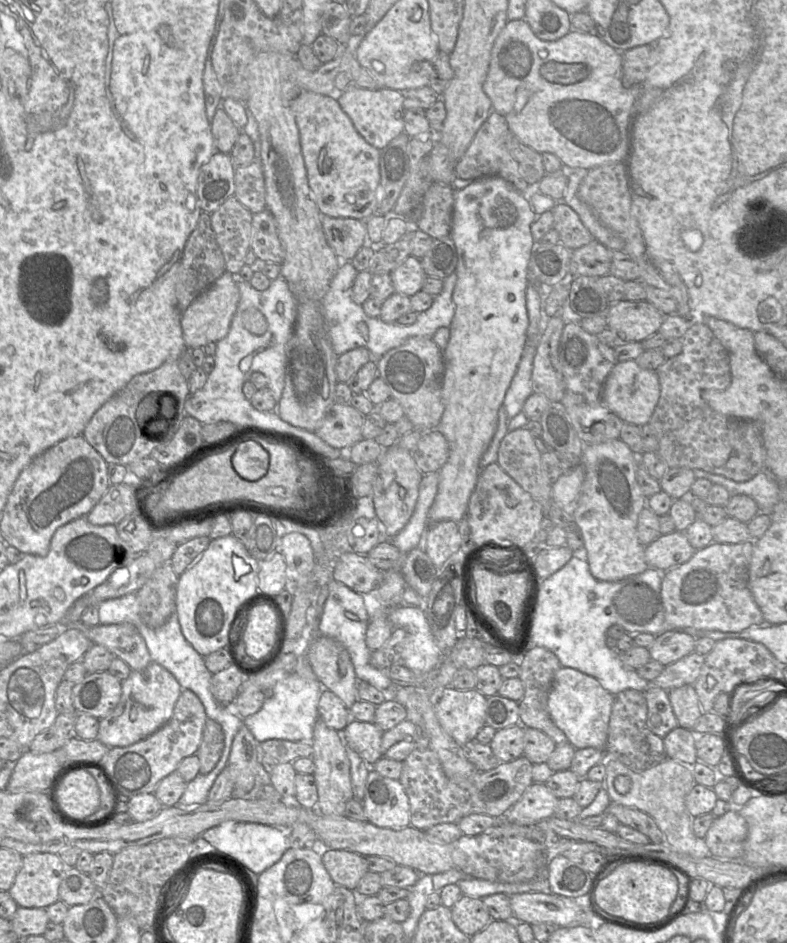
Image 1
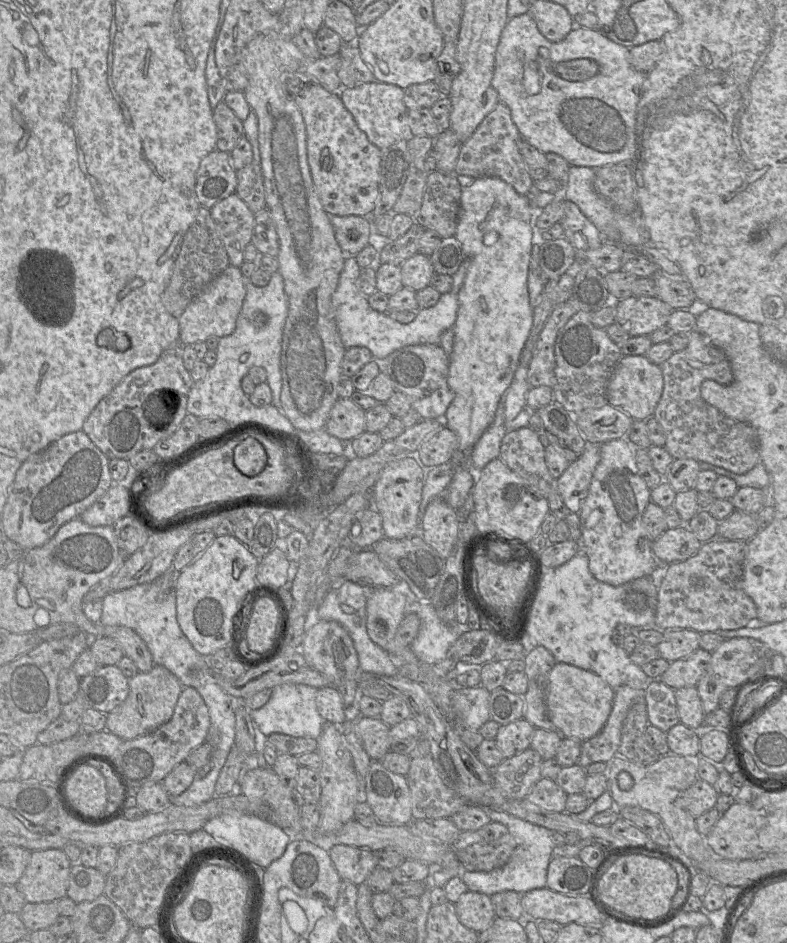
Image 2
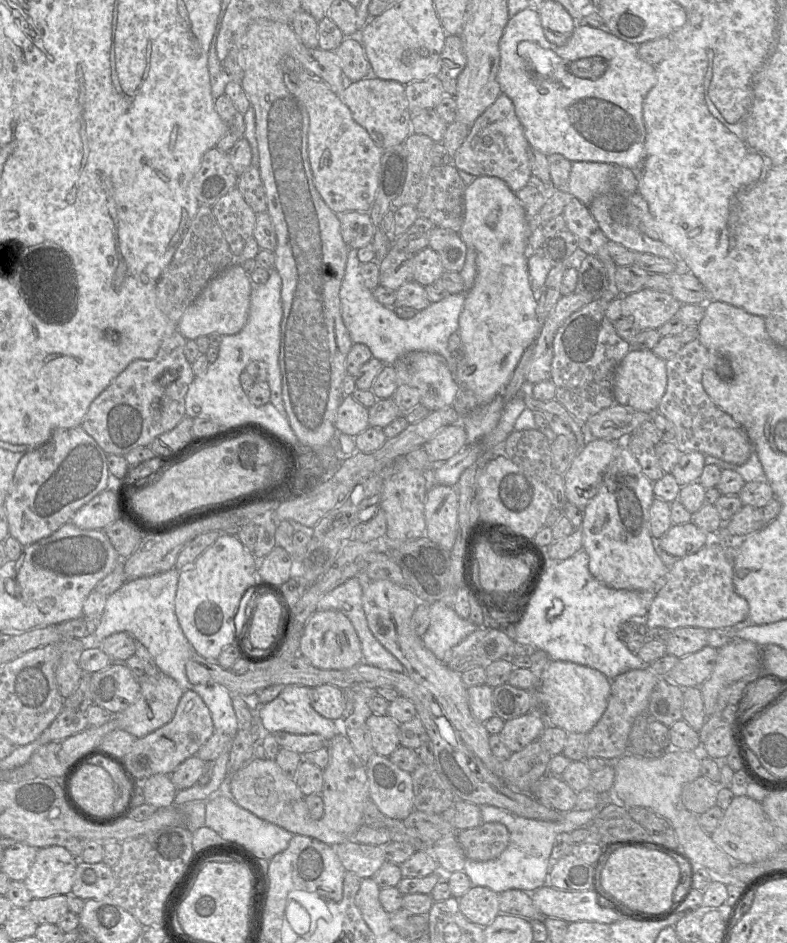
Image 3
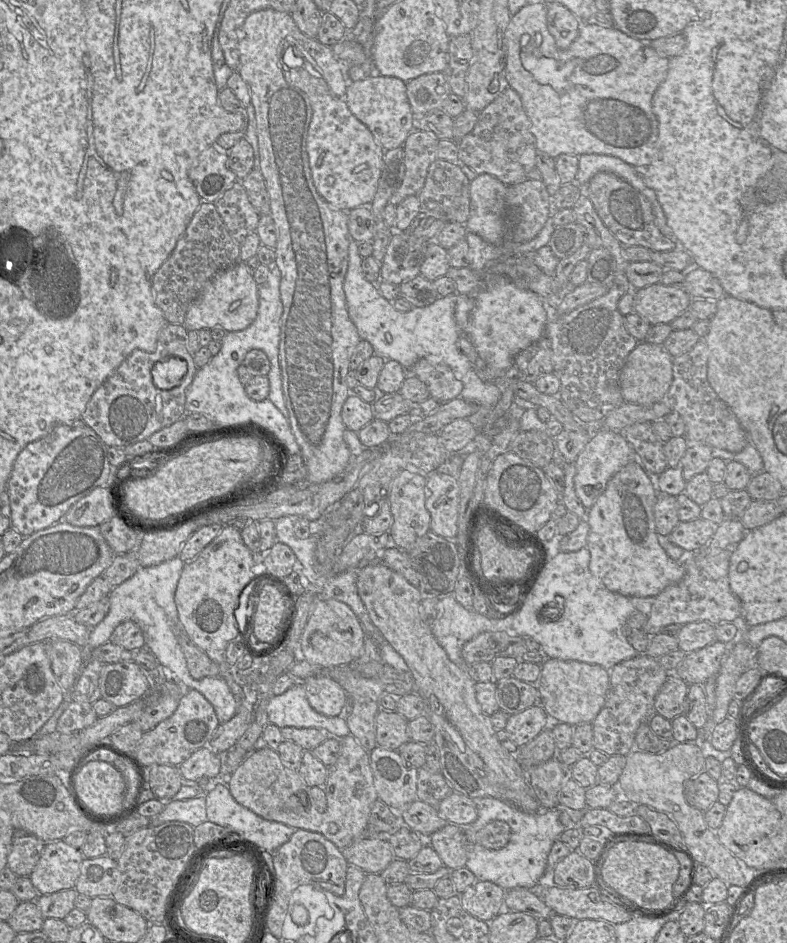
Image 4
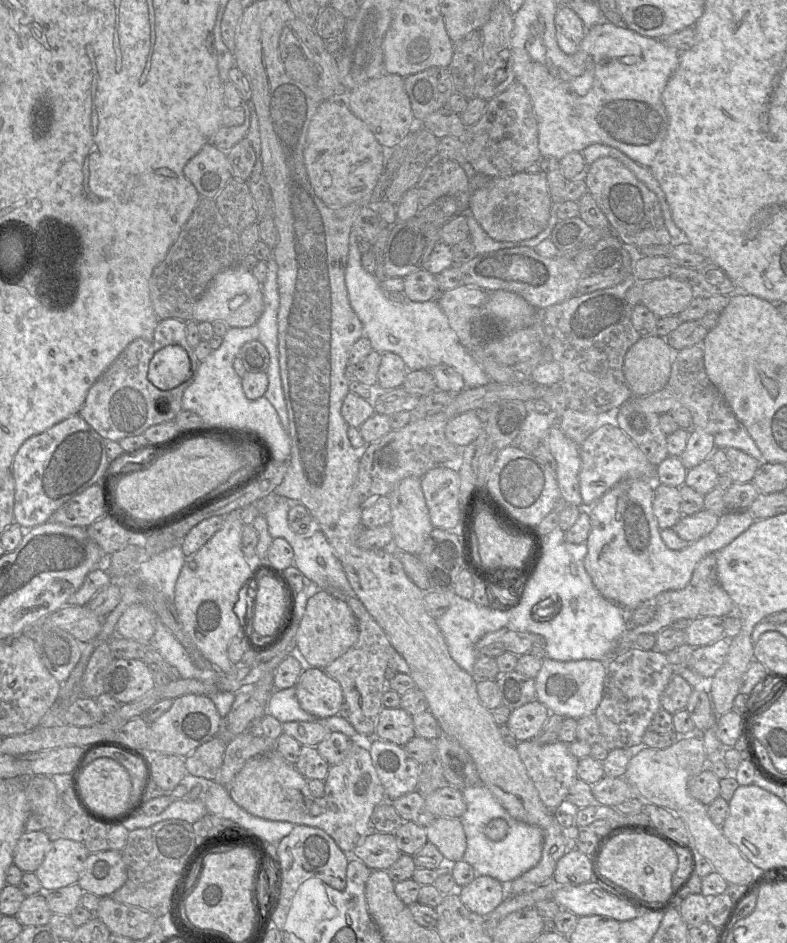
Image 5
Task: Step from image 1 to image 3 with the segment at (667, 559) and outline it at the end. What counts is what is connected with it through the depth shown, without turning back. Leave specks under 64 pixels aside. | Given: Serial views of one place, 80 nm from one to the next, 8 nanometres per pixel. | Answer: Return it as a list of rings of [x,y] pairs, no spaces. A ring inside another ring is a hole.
[[[692,521],[672,525],[660,539],[660,547],[675,558],[696,553],[711,541],[712,537],[698,528]]]

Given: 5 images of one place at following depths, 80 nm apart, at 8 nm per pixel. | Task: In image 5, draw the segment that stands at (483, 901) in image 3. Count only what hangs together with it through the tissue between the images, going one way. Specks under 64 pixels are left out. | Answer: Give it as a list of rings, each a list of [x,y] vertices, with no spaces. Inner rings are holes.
[[[477,875],[472,882],[458,888],[457,892],[469,910],[487,917],[505,899],[507,887],[493,877]]]

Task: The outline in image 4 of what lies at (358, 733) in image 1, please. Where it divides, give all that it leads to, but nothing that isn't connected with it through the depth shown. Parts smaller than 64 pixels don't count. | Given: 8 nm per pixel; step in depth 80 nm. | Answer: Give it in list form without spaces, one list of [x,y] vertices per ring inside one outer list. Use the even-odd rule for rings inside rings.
[[[379,710],[375,717],[377,745],[397,750],[409,741],[407,724],[408,720],[398,712]]]

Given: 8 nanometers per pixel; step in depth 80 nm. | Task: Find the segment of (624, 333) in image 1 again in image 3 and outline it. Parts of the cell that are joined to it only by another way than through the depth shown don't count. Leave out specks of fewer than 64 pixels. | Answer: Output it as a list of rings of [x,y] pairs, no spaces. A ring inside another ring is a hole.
[[[643,288],[629,295],[621,295],[622,317],[632,318],[640,332],[658,329],[671,320],[682,304],[670,292]]]

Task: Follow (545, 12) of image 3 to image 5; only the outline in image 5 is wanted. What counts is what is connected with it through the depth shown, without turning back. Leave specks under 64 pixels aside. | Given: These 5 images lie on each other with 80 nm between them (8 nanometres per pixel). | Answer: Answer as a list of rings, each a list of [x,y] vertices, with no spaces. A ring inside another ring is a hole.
[[[559,3],[555,15],[556,41],[566,55],[575,54],[586,34],[580,17],[565,3]]]

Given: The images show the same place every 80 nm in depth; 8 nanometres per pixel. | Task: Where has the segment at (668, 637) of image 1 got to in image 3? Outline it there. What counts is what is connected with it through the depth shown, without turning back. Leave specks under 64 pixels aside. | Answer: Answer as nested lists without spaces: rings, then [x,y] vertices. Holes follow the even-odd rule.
[[[699,627],[677,628],[666,642],[667,654],[680,659],[700,651],[707,645],[709,631]]]

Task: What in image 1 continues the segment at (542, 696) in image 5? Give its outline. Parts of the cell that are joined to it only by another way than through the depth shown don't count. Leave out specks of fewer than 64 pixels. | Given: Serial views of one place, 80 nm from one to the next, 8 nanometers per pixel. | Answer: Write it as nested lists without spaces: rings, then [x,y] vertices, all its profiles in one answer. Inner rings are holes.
[[[561,666],[555,674],[548,696],[548,712],[555,725],[562,730],[575,749],[592,747],[606,750],[614,696],[594,677],[573,668]]]

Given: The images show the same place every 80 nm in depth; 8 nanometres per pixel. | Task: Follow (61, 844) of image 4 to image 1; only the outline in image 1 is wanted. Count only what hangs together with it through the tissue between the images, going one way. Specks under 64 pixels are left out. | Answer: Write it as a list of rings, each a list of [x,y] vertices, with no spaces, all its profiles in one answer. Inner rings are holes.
[[[32,853],[24,855],[22,867],[8,892],[19,907],[46,908],[60,899],[59,887],[66,868],[59,854]]]

